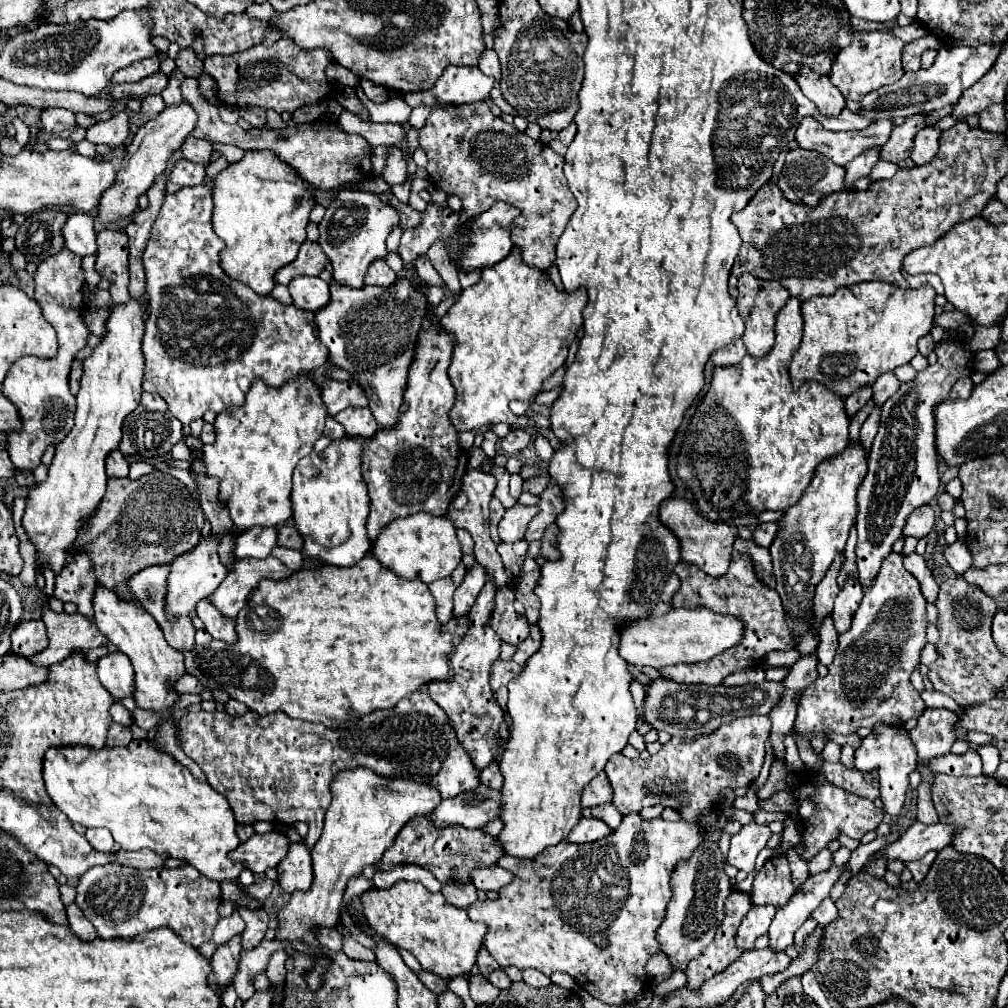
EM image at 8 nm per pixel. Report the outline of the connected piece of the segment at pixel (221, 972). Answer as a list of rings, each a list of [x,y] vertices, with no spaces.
[[[236,935],[228,943],[216,947],[216,951],[212,955],[212,977],[210,977],[210,985],[214,989],[218,989],[218,991],[226,989],[226,983],[234,977],[234,973],[238,969],[240,953],[242,953],[240,935]]]

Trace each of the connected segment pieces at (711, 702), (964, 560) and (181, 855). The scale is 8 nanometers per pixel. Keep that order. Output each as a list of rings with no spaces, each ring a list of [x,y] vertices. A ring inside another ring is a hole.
[[[652,679],[644,695],[644,711],[640,719],[656,731],[666,731],[672,737],[692,739],[692,735],[706,735],[718,727],[718,723],[730,723],[742,715],[768,715],[782,699],[784,683],[764,679],[758,685],[742,687],[706,687],[706,685],[682,685],[670,679]]]
[[[958,539],[956,543],[952,543],[944,549],[944,559],[956,575],[962,575],[962,571],[968,571],[972,567],[970,551],[966,551],[966,543],[962,539]]]
[[[134,739],[120,747],[102,747],[94,751],[92,747],[72,745],[72,747],[50,747],[44,755],[42,775],[46,791],[54,805],[72,821],[84,827],[106,827],[120,849],[140,851],[152,849],[160,855],[170,855],[176,859],[186,859],[208,879],[226,881],[238,879],[242,865],[234,863],[228,853],[238,847],[236,821],[224,795],[218,795],[208,783],[200,783],[192,773],[178,763],[172,755],[164,751],[154,751],[148,741]]]

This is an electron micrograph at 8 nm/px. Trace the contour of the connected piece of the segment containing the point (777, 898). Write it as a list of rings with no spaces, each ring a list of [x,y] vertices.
[[[784,853],[768,859],[754,877],[752,883],[752,905],[774,905],[784,907],[788,899],[794,895],[794,885],[790,883],[790,867]]]

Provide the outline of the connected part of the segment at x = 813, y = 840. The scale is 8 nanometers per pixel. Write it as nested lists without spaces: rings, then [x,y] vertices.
[[[816,783],[816,793],[808,799],[814,803],[816,811],[812,813],[812,817],[802,819],[804,831],[802,831],[800,843],[796,845],[796,853],[804,861],[814,859],[822,849],[828,847],[830,841],[838,839],[840,835],[848,835],[848,837],[860,841],[868,831],[876,829],[884,817],[884,813],[872,801],[862,801],[862,797],[842,791],[840,787],[834,787],[830,783]]]

